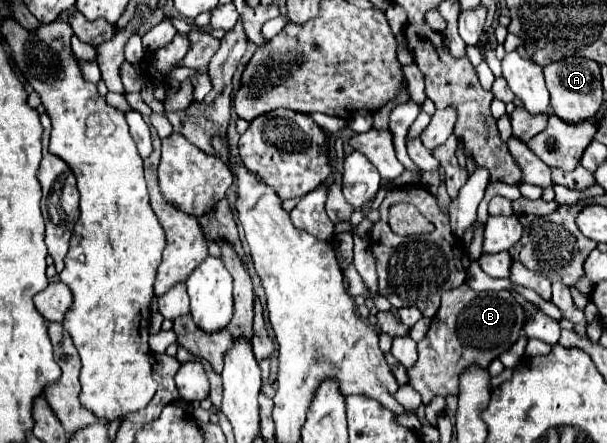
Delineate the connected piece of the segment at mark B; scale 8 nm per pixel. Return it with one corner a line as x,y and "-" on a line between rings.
464,283
458,289
444,293
442,305
438,313
434,315
424,339
418,341
418,361
414,363
412,369
408,369
408,385
412,385
412,389
416,389
422,395
424,405
428,405
436,395
442,395
442,397
458,395
460,373
472,365
486,369
494,359
498,359
506,349
510,349
512,343
516,343
516,339
522,335
522,325
524,325
524,309
510,295
510,291
478,293

